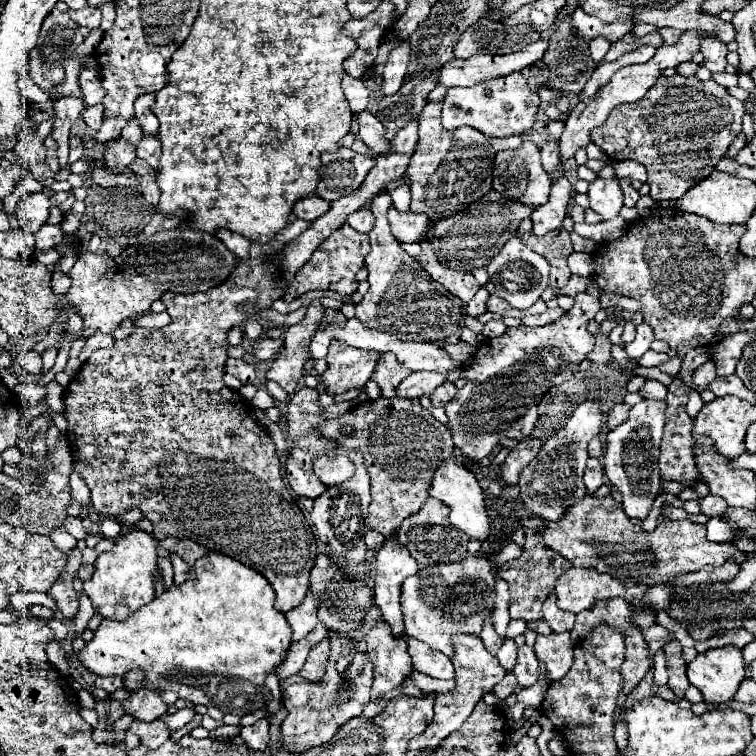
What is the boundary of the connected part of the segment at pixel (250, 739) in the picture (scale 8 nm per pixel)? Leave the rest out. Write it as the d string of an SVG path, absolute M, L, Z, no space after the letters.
M262 718L262 720L258 720L254 726L240 728L240 736L244 738L244 742L246 742L246 746L248 746L250 750L268 750L268 744L270 744L268 720Z

